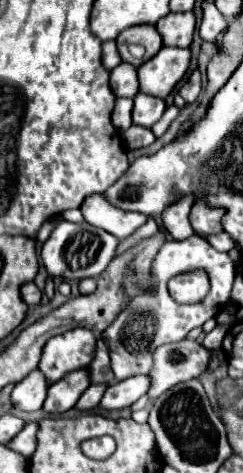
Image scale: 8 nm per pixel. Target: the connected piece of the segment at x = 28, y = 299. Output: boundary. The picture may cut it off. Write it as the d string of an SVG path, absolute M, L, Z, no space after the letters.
M28 282L22 286L22 298L26 304L40 304L40 298L42 298L42 292L36 288L34 282Z

